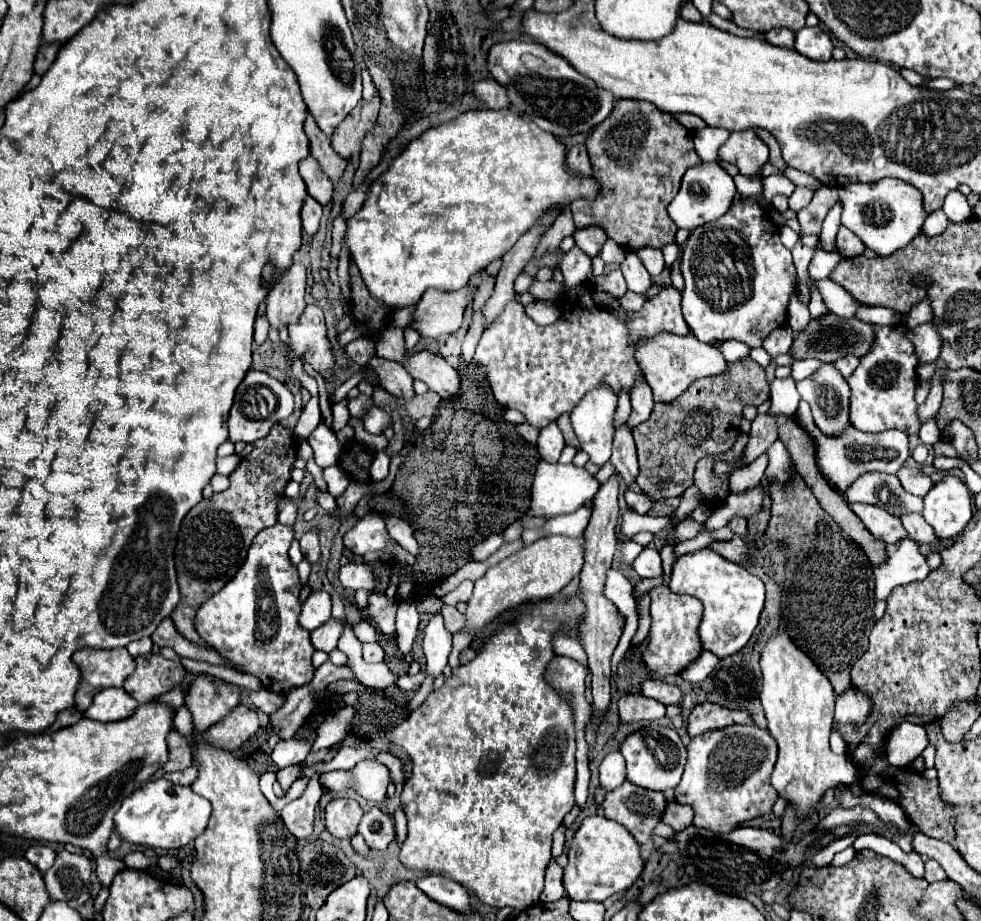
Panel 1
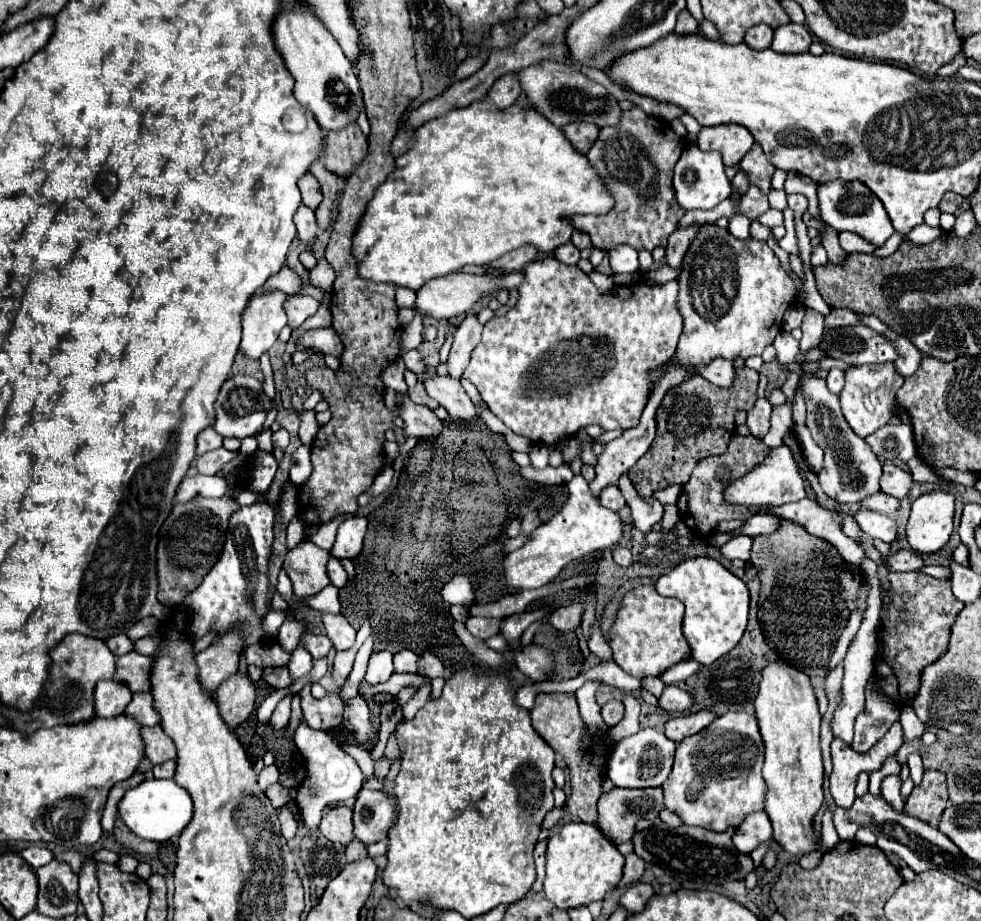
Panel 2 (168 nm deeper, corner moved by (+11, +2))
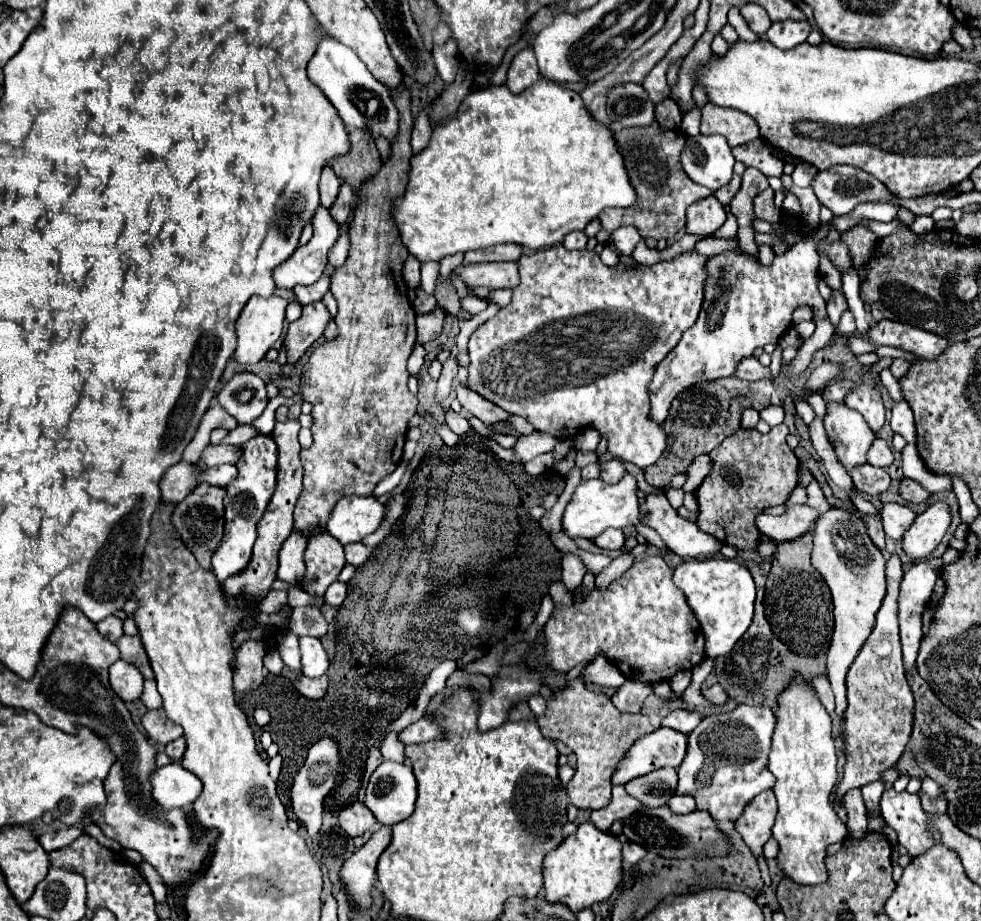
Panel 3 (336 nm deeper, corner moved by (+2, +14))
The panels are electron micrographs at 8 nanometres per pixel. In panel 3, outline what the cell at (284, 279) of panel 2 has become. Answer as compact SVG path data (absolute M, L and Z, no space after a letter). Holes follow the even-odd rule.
M319 206L315 216L313 216L313 238L305 246L299 246L287 262L283 262L279 268L275 268L275 284L277 284L277 288L293 288L297 284L313 284L313 282L317 282L319 276L323 274L325 266L327 266L327 252L331 250L331 246L335 244L337 238L339 238L339 226L329 216L329 210Z

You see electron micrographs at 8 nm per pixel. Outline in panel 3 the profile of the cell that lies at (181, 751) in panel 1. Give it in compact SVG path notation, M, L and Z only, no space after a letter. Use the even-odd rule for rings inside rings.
M155 708L155 710L147 710L145 716L141 718L143 728L147 730L147 736L155 742L155 744L169 744L171 740L183 736L183 728L179 724L173 724L167 716L163 708Z

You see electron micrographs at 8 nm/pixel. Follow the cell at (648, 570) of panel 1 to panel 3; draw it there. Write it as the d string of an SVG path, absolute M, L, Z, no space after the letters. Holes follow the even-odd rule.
M607 528L607 532L599 534L595 540L591 540L595 546L603 550L619 550L625 544L625 534L619 528Z

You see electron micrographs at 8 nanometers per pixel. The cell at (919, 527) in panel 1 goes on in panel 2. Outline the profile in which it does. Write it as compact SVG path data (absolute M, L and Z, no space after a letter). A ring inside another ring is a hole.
M884 492L878 494L878 496L868 496L860 502L862 508L870 508L870 510L876 510L880 514L888 514L888 512L896 512L900 510L900 500L894 500L892 496L886 496Z

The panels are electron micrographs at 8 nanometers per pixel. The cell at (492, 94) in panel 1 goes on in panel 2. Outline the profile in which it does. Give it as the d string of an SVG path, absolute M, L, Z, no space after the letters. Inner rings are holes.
M506 74L502 78L498 78L490 92L488 92L488 98L498 106L498 108L508 108L516 102L516 98L520 96L520 84L516 80L516 74Z

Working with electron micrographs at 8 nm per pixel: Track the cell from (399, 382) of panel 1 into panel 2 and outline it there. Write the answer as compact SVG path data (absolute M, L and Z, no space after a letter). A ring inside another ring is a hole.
M400 394L400 418L404 420L406 438L430 438L442 430L442 422L434 412L428 406L414 404L408 394Z

